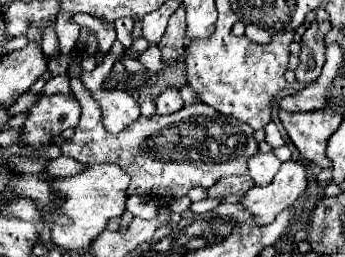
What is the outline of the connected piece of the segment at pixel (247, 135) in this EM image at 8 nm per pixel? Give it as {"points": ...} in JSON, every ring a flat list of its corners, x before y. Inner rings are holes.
{"points":[[67,75,67,77,69,77,71,91,81,101,83,113,81,113,81,121,75,127,73,135,63,141,61,155,73,157,83,165,113,163,113,165,121,167,131,177,131,183,133,183,133,185,129,185,129,191,127,191,129,195,127,197,131,197,131,195,155,197,155,199,157,197,183,197,183,195,187,195,187,191,191,187,209,187,223,175,243,175,243,173,247,173,245,161,253,153,257,153,257,141,253,137,253,129,247,123,237,121,237,119,227,117,227,115,221,115,205,103,193,103,189,107,183,107,177,113,171,113,171,115,151,115,151,117,141,115,133,125,129,125,121,133,113,135,103,127,101,107,99,107,97,101,93,101,93,95,83,87,83,83,77,77,73,77,73,75]]}

